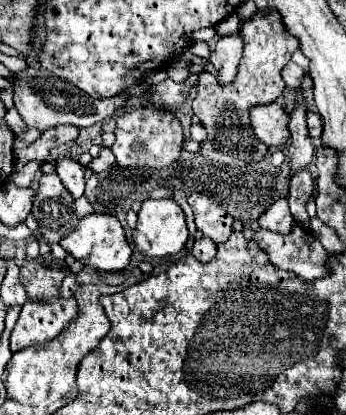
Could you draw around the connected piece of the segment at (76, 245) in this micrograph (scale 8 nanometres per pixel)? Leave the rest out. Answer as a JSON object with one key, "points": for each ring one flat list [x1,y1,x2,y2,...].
{"points":[[92,213,88,217,82,217,78,227,66,235,60,245,72,253,76,259,80,259,84,265,94,267,98,271,106,271,106,273,118,273,122,271,132,257,132,249,126,241,126,233,124,227,120,225,118,217,114,215,106,215,106,213]]}

